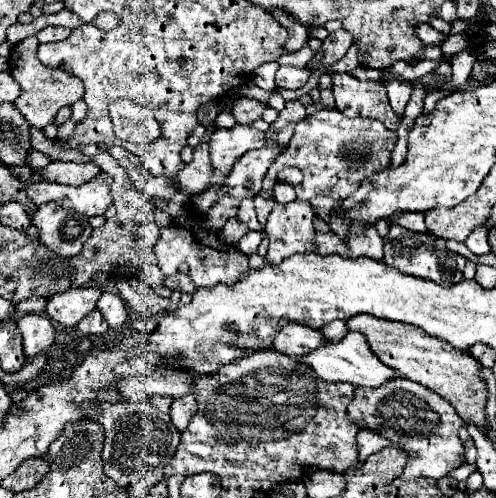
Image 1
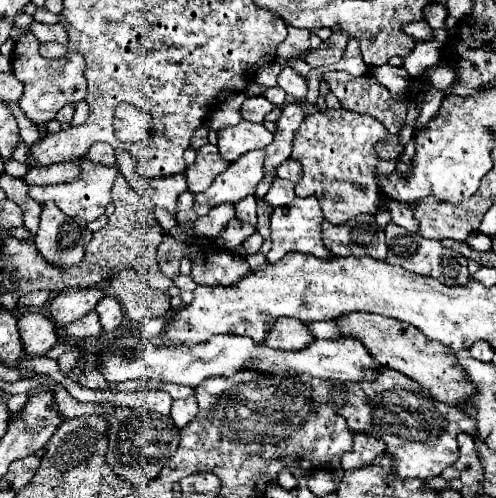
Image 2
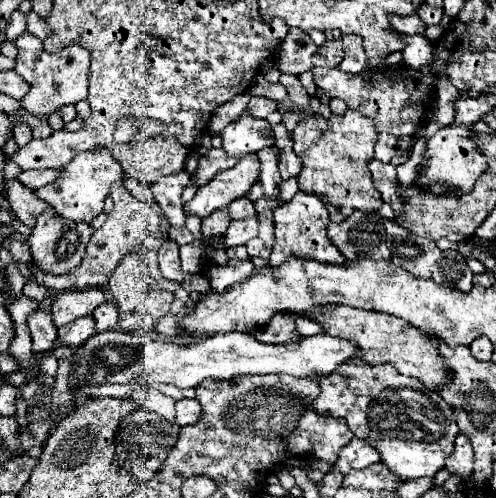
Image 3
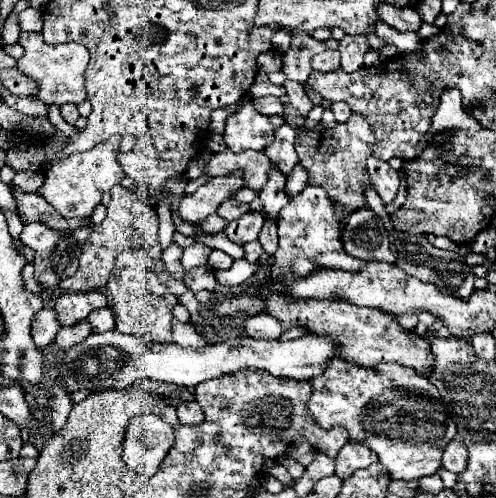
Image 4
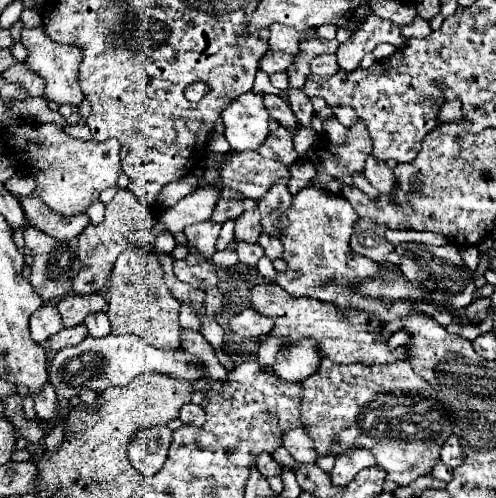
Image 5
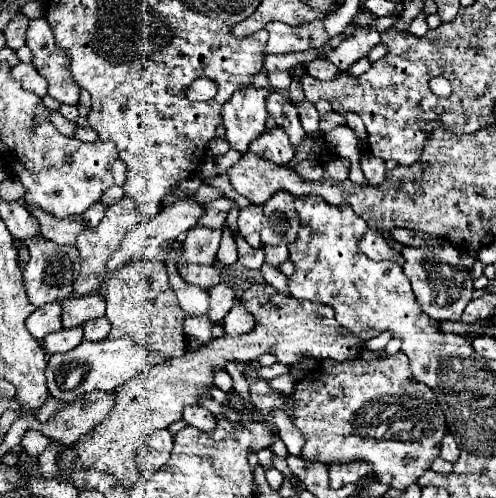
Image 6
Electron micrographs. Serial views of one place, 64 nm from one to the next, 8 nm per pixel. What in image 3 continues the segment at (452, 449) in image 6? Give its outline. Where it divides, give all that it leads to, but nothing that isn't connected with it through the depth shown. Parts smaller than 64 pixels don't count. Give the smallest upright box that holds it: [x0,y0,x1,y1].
[444,434,474,480]

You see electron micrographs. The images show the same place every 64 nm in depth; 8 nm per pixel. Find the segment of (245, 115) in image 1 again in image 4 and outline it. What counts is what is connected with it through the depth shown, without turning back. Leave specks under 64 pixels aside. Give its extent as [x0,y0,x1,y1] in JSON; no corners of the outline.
[254,96,284,116]

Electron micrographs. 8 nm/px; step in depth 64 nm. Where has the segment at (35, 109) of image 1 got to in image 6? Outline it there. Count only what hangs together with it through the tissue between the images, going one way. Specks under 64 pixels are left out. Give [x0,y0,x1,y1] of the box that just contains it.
[26,16,80,104]

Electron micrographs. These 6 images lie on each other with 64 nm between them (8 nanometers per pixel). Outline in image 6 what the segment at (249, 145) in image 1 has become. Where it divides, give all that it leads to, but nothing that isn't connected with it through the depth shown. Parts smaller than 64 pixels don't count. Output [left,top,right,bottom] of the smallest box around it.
[222,86,268,154]

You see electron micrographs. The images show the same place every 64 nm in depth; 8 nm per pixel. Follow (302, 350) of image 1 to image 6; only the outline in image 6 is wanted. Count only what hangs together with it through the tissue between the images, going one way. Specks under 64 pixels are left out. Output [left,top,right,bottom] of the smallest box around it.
[220,304,254,336]

